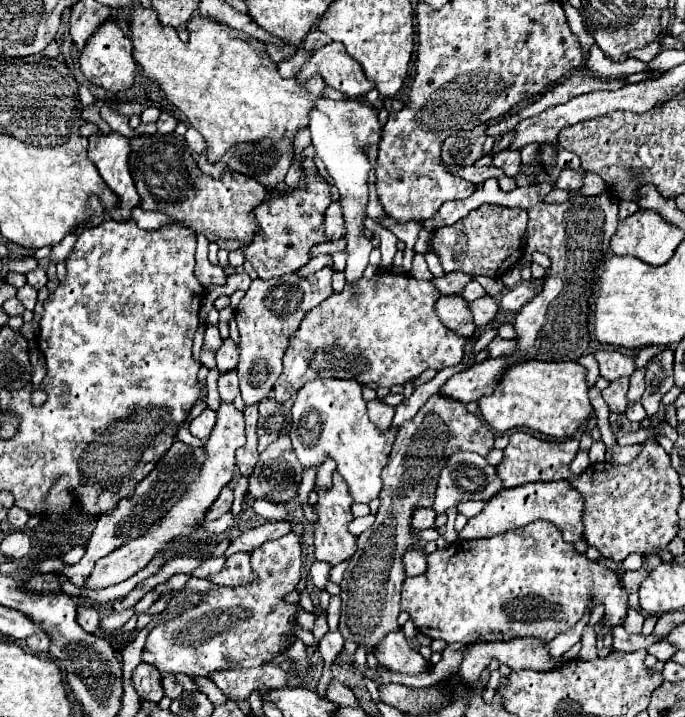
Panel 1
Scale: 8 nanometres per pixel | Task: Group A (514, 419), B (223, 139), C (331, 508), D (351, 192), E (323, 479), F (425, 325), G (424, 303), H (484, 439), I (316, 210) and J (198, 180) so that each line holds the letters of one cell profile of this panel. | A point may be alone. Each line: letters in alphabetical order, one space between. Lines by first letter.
A
B
C
D
E
F G
H
I
J

